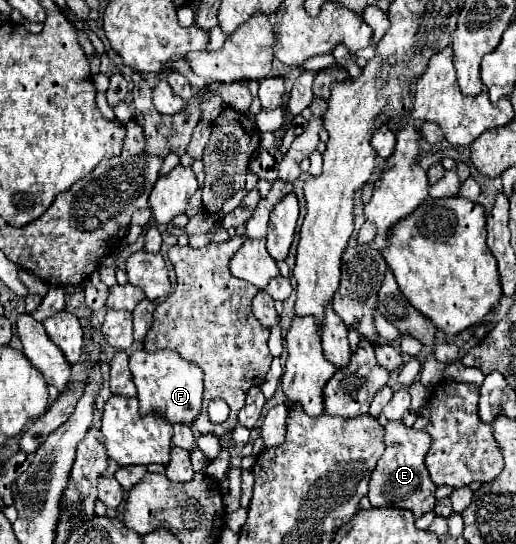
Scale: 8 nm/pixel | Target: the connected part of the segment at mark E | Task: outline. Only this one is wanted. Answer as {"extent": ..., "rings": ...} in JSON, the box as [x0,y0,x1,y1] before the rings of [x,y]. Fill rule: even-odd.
{"extent":[369,422,435,518],"rings":[[[387,422],[385,426],[385,452],[375,466],[369,482],[369,502],[373,508],[403,508],[411,510],[415,518],[433,510],[435,506],[435,484],[429,478],[429,472],[423,464],[423,458],[429,450],[431,436],[425,430],[413,430],[401,422]]]}

